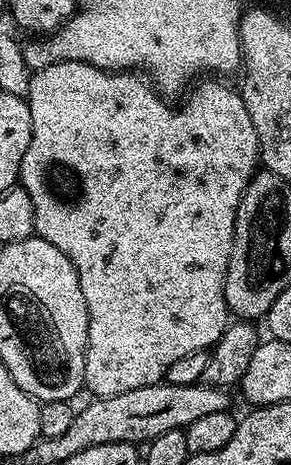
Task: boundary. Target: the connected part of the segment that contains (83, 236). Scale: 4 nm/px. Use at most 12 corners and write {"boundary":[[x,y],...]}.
{"boundary":[[31,72],[19,186],[88,310],[84,387],[230,326],[258,170],[235,86]]}

